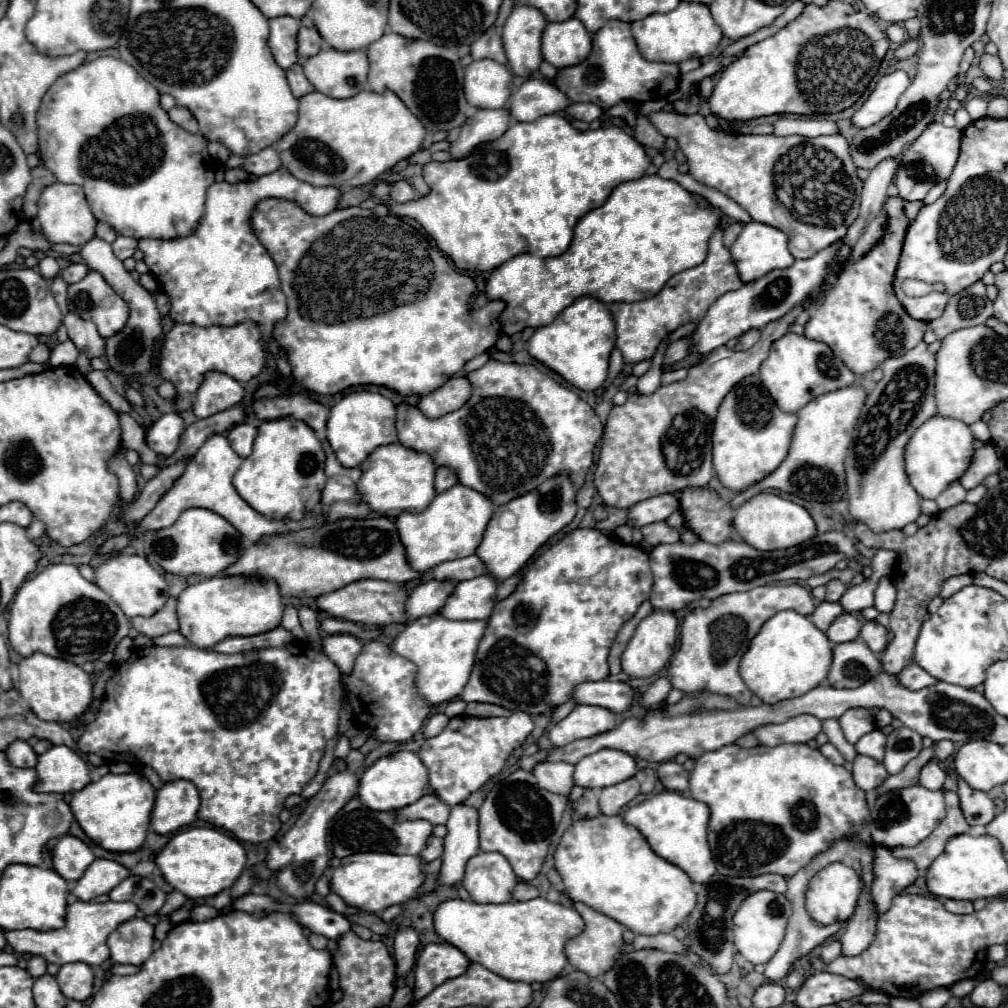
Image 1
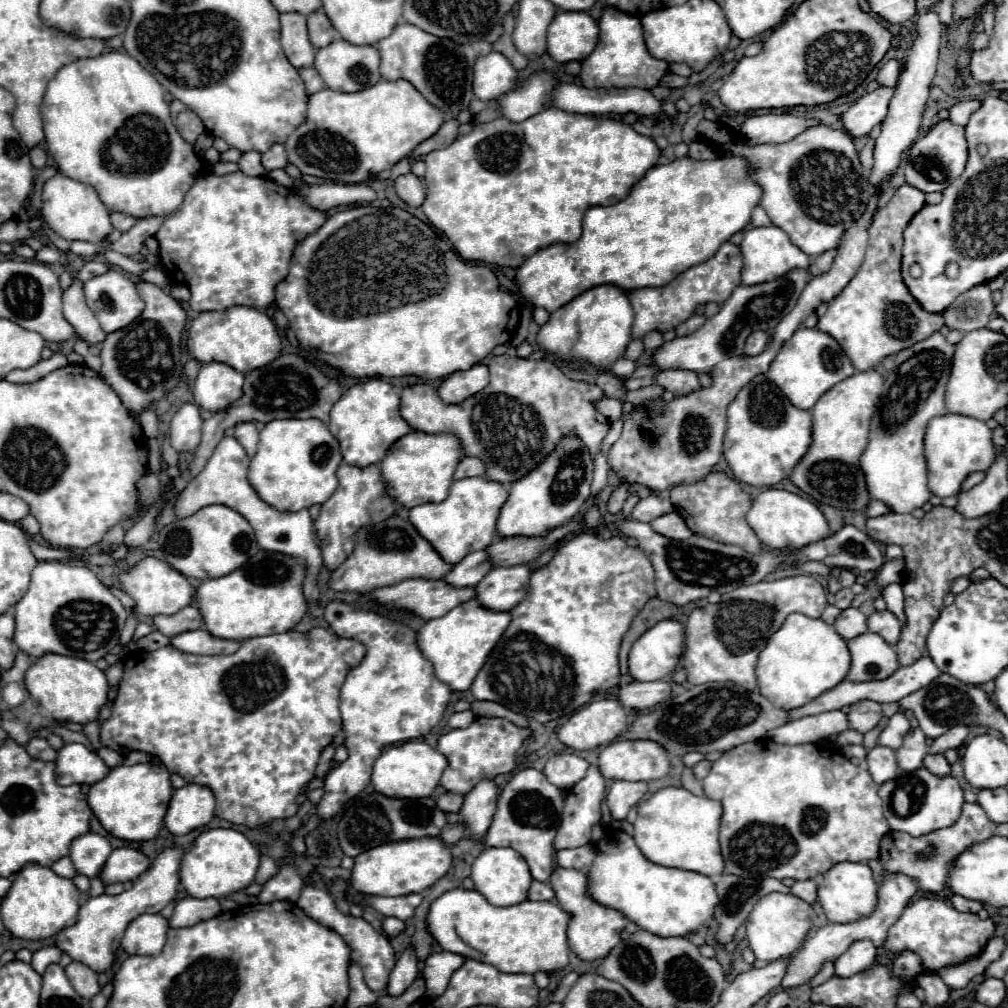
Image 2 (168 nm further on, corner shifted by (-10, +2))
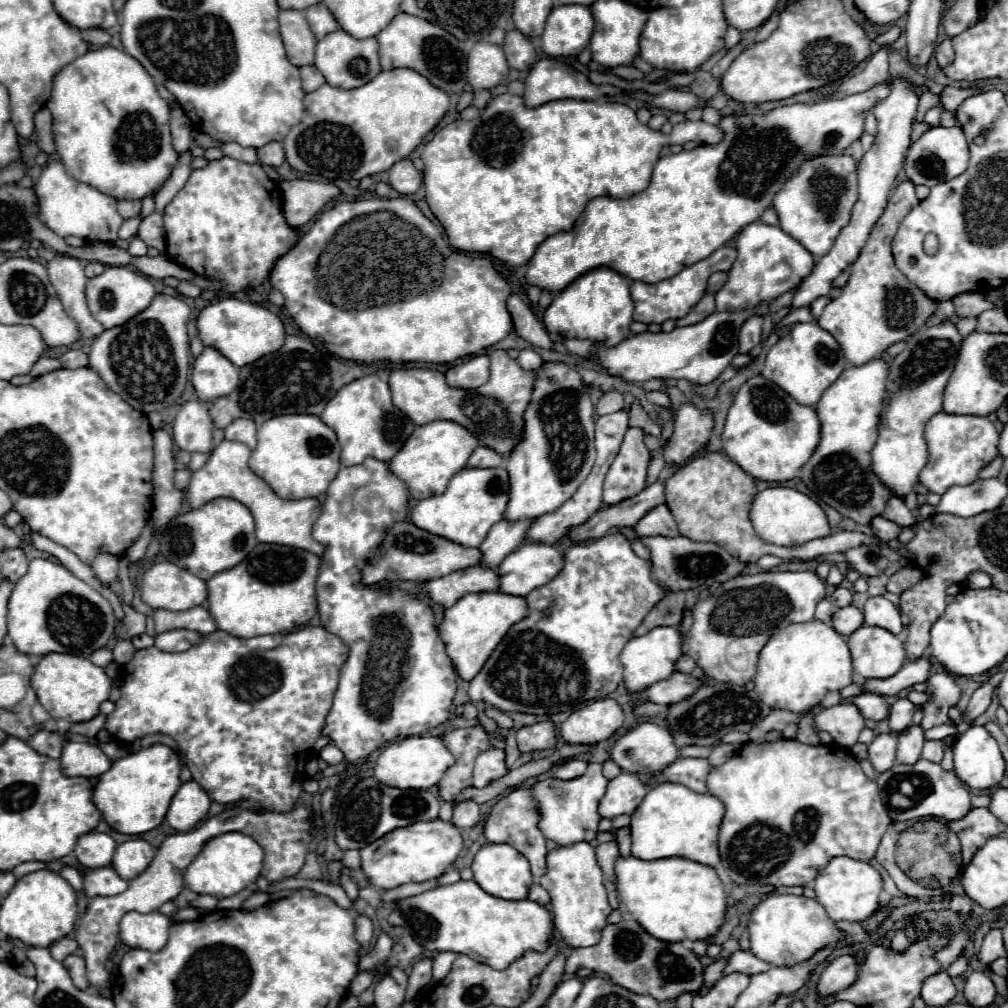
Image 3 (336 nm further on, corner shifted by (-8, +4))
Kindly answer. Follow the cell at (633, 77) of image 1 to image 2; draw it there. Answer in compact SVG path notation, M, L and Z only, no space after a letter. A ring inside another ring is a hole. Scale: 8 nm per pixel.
M606 6L602 10L598 28L598 44L594 52L582 62L580 72L582 84L586 88L652 88L668 72L668 64L664 60L656 60L648 54L642 36L642 24L636 16L630 16L614 6Z

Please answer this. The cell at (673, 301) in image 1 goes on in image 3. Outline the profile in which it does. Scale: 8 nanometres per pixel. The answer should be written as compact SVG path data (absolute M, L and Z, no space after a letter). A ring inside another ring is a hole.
M722 246L718 248L716 252L712 252L708 258L684 268L680 274L668 278L668 280L662 280L662 282L656 282L656 284L646 284L646 282L634 282L630 286L630 292L632 292L632 300L634 300L634 320L636 322L644 322L644 324L662 324L664 320L672 318L672 320L678 320L682 316L686 316L694 306L696 302L704 296L704 290L706 290L706 282L710 278L710 274L714 272L728 272L732 262L736 260L736 248L730 248L730 246Z

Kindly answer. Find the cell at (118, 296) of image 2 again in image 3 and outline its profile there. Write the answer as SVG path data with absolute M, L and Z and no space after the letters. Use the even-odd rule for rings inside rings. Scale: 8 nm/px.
M108 266L104 270L104 274L90 278L86 284L88 308L90 308L92 316L104 328L114 328L114 326L128 322L130 318L134 318L138 312L142 312L150 304L154 294L156 294L156 290L154 290L152 282L128 266Z

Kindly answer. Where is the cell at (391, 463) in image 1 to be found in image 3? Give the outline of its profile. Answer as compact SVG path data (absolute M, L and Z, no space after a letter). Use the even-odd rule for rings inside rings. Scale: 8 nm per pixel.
M436 420L424 426L418 426L408 442L400 448L400 454L388 462L390 470L408 486L408 494L414 500L424 500L436 494L442 494L450 478L466 466L466 460L478 446L478 440L460 424L450 420Z

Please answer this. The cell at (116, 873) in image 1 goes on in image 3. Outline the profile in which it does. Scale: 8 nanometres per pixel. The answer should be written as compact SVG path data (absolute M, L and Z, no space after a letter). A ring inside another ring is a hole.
M136 838L122 842L116 848L116 854L112 858L112 868L120 874L120 878L132 880L148 868L152 858L154 858L154 848L146 840Z

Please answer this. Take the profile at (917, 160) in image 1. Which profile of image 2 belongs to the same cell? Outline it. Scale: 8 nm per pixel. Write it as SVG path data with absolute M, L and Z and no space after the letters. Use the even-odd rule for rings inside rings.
M942 120L924 138L916 140L908 150L906 182L922 192L942 192L964 172L966 160L968 146L964 138L964 126L956 126L950 120Z

